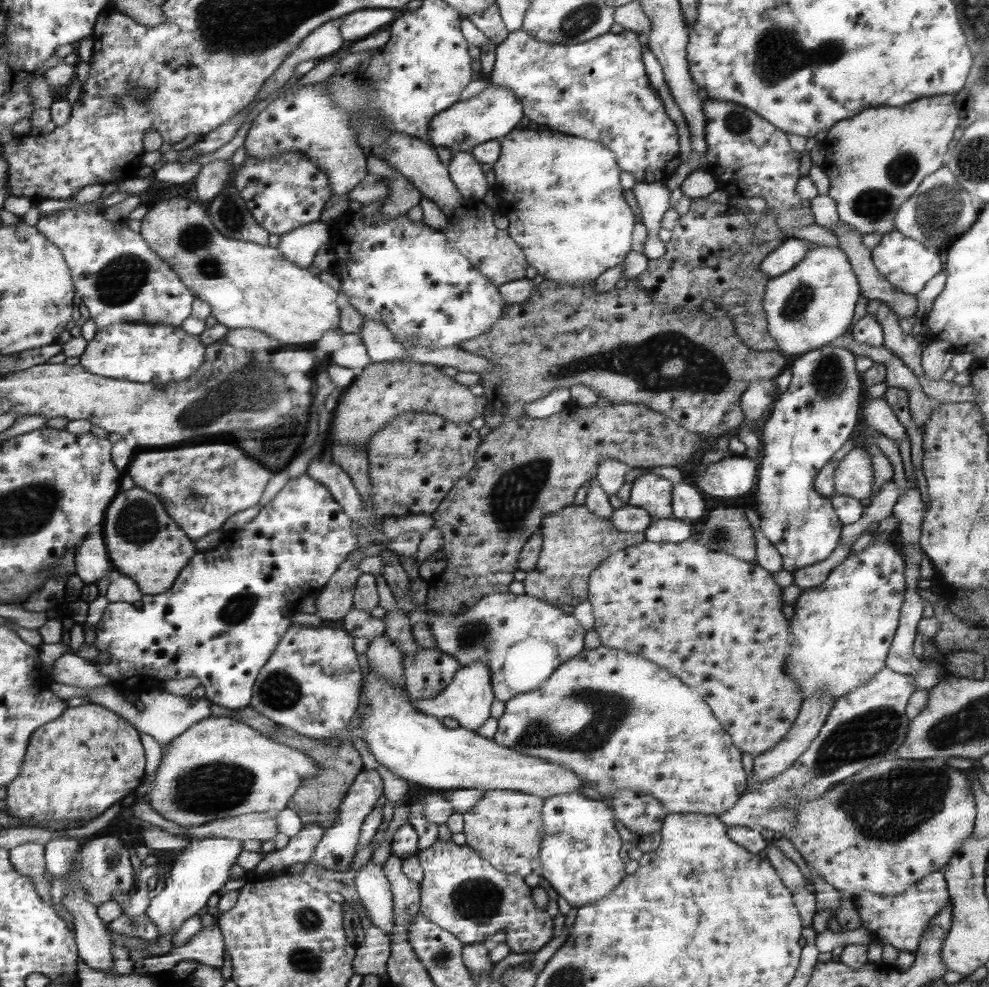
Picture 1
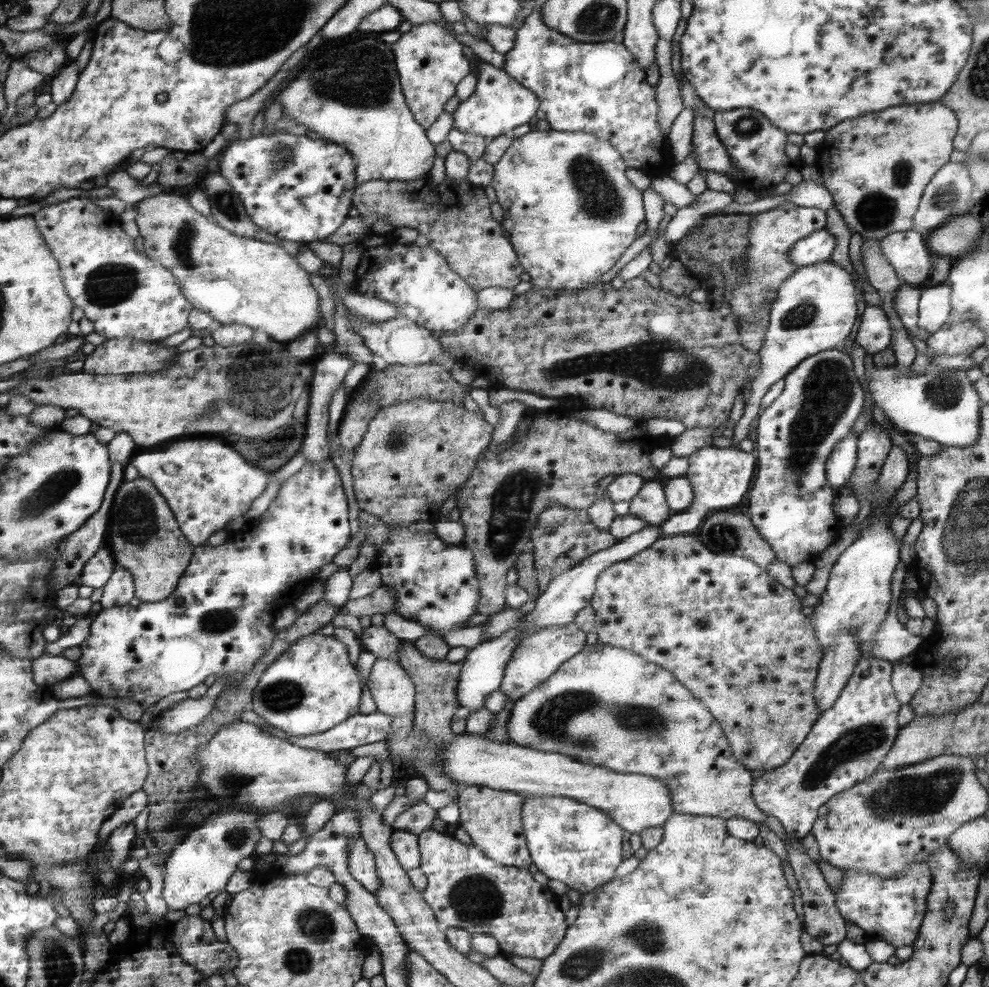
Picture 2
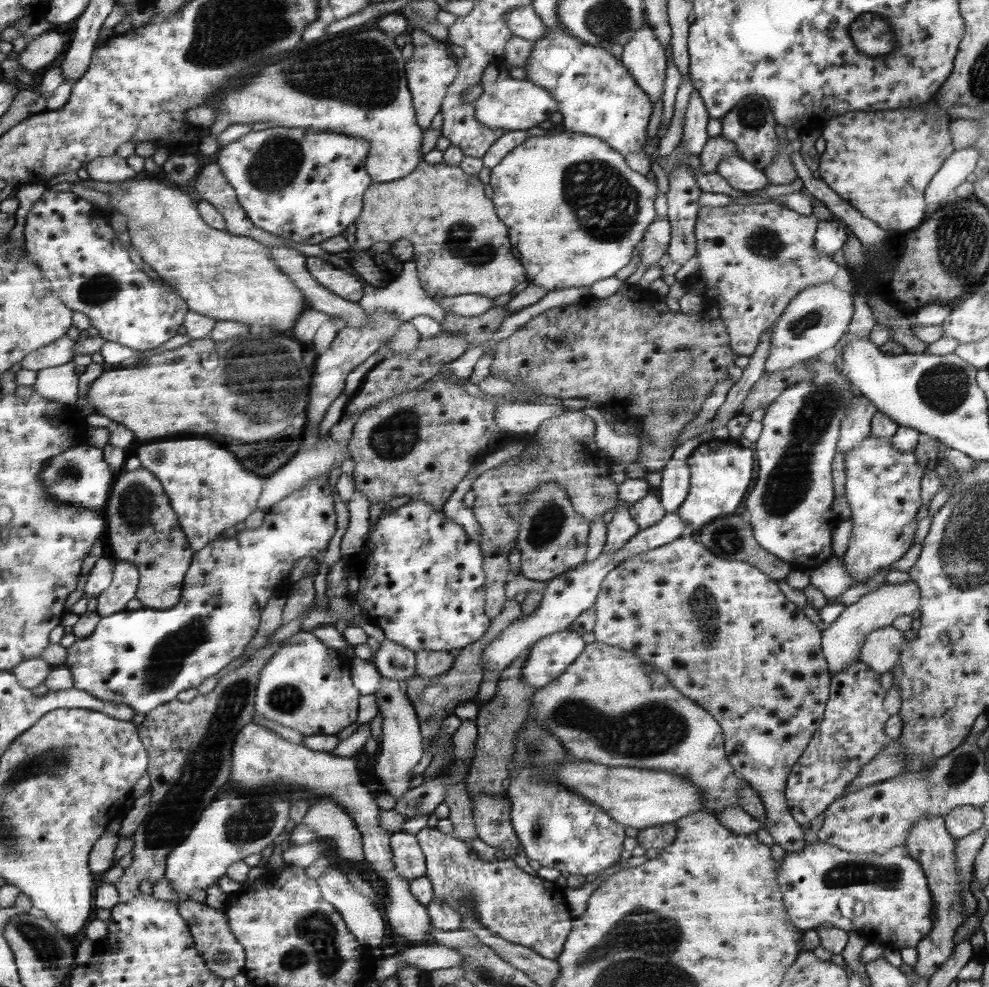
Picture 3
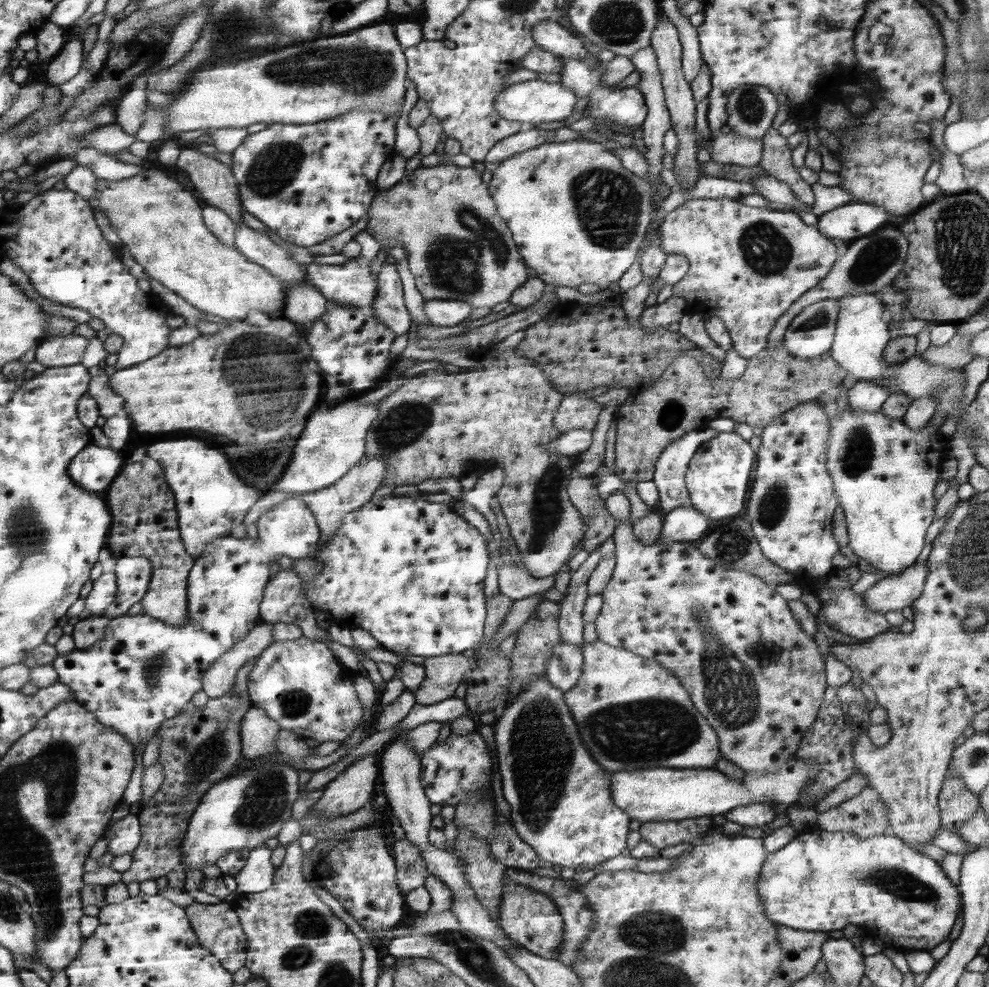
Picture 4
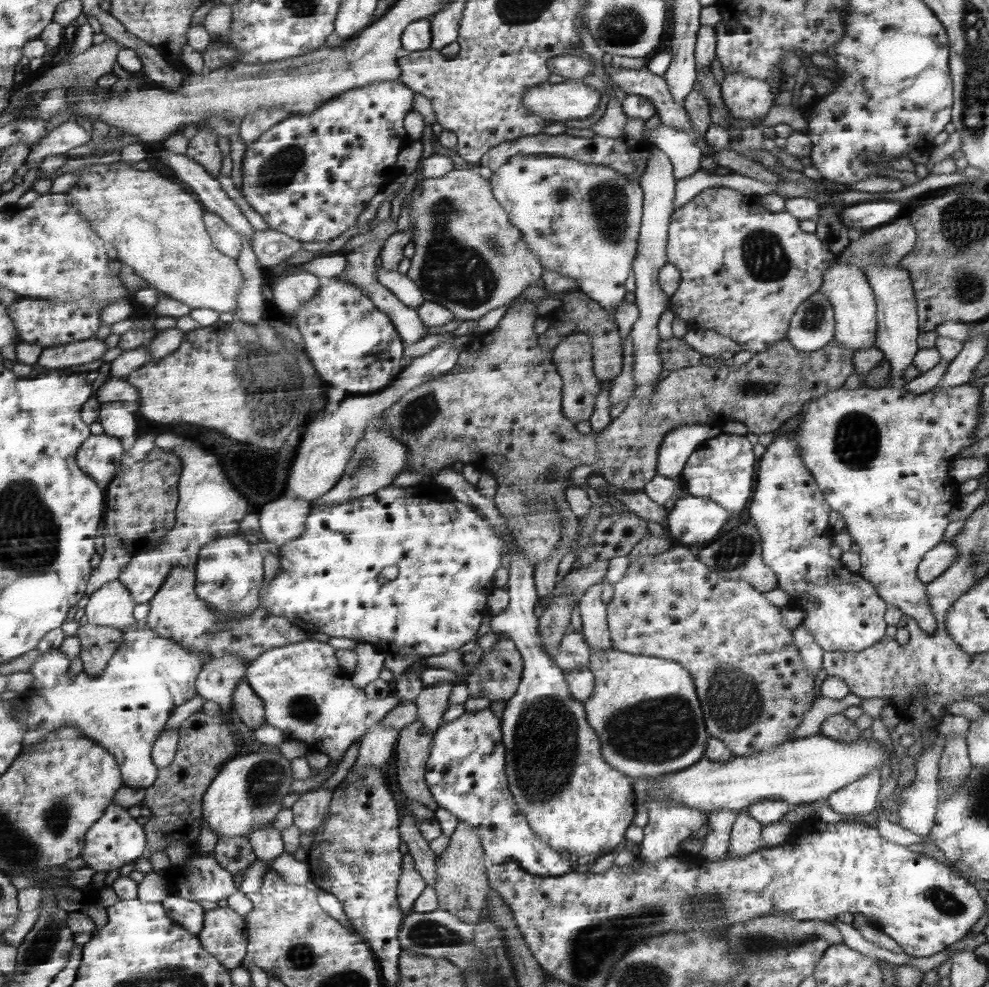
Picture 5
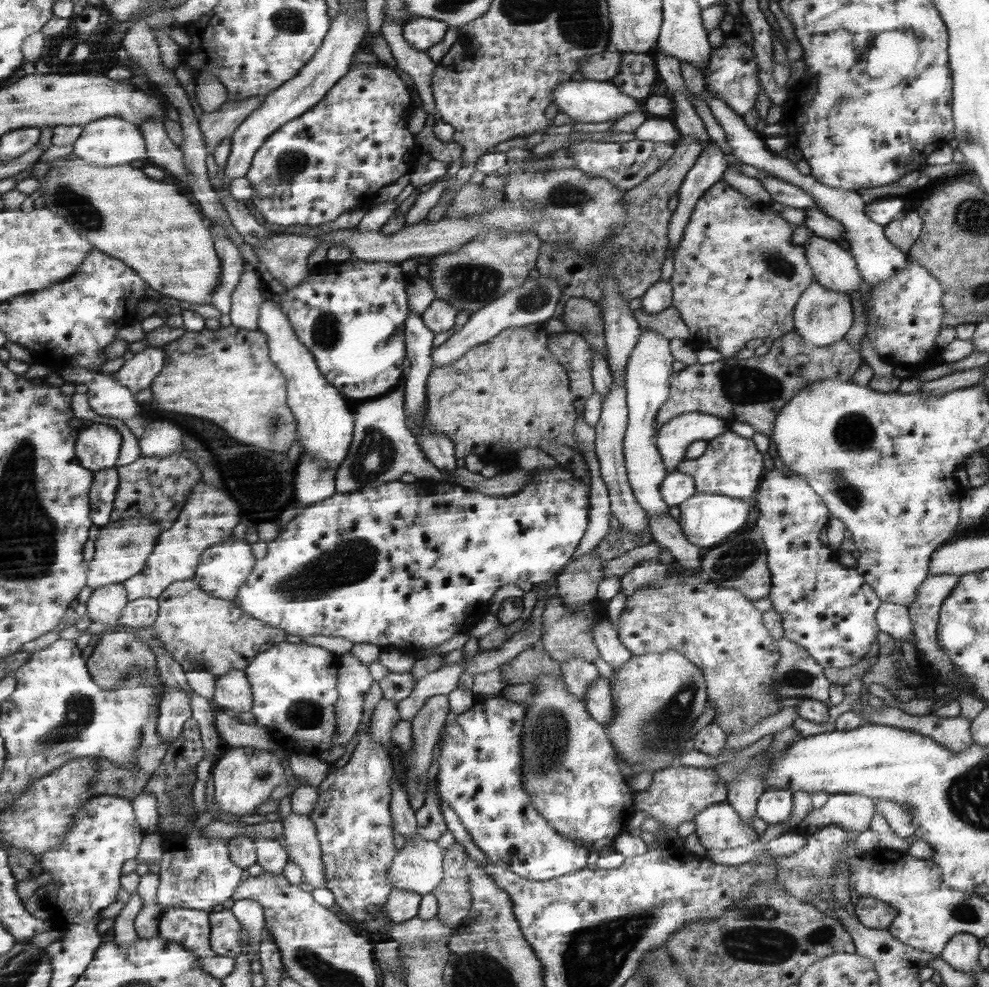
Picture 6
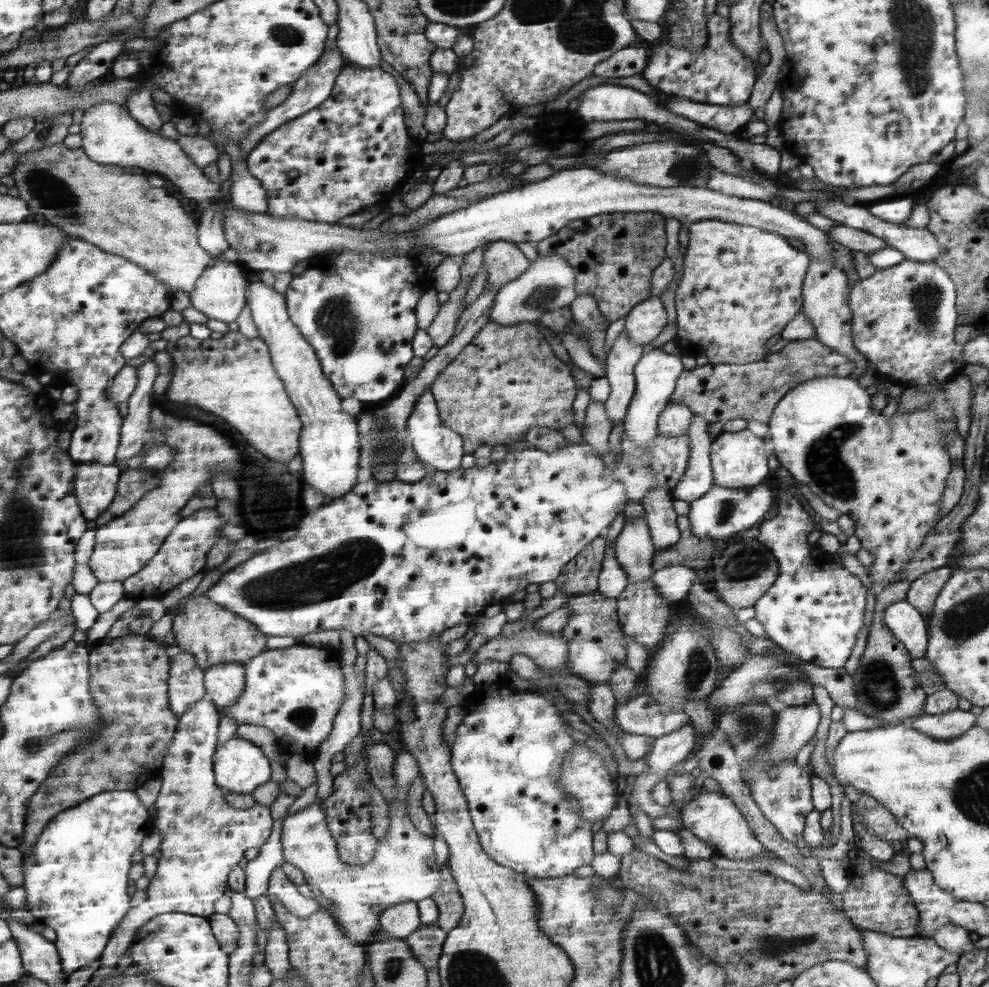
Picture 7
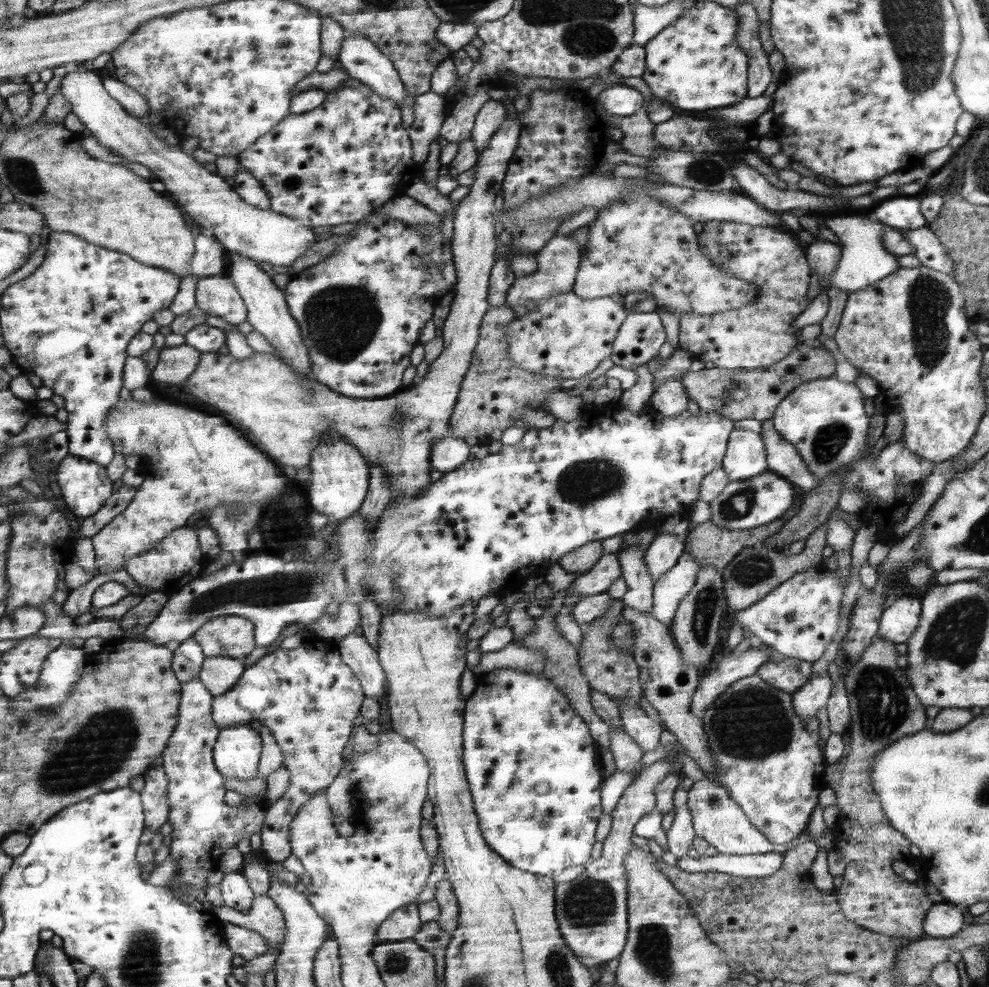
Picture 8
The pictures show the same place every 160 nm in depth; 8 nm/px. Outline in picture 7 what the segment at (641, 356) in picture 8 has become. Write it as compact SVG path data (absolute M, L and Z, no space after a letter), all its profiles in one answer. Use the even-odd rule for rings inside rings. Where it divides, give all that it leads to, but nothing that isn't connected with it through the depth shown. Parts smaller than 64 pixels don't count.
M649 295L643 302L632 306L625 316L623 331L632 343L645 346L667 322L659 296Z

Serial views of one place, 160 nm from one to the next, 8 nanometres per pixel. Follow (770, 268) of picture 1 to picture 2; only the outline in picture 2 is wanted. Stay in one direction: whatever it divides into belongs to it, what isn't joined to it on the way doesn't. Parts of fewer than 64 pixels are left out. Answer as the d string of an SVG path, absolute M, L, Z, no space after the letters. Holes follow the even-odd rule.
M817 230L792 244L788 261L796 268L821 262L833 256L835 239L826 230Z

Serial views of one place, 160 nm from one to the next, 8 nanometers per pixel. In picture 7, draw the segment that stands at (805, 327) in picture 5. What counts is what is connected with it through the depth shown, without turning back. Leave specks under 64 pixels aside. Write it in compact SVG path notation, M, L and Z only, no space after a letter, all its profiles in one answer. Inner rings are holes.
M814 260L810 263L809 270L804 276L803 290L801 291L801 303L800 311L803 312L803 316L809 320L809 324L813 326L814 339L820 341L821 344L831 348L833 352L841 353L841 356L847 356L849 360L852 360L856 364L856 368L849 376L852 379L857 380L861 376L862 372L865 374L866 366L865 358L859 354L854 348L852 343L852 310L848 304L848 295L850 290L847 289L847 279L845 273L842 270L837 270L830 262L824 262L824 260Z

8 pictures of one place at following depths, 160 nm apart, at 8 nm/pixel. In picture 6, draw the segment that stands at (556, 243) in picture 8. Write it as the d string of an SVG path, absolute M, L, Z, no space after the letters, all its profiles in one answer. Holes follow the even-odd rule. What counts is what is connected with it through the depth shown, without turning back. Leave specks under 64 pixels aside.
M539 275L536 280L526 280L519 288L506 292L477 312L472 312L462 328L457 329L442 344L433 349L431 354L432 366L441 368L451 364L451 361L457 361L469 351L469 348L487 342L505 328L543 323L553 316L557 302L559 302L559 296L558 283L546 276Z

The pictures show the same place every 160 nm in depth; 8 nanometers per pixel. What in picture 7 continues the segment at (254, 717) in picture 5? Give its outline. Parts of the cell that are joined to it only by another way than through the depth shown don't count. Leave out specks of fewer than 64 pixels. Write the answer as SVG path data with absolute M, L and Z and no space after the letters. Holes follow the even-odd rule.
M241 663L211 667L204 678L206 695L220 710L233 706L245 693L246 668Z

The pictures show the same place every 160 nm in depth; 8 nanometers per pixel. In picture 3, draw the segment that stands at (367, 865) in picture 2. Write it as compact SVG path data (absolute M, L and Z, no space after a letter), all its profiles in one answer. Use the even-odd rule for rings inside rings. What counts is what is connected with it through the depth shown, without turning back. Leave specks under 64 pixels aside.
M321 799L310 806L303 823L313 830L315 837L333 840L337 856L343 862L356 866L364 862L361 834L357 831L357 824L346 814L344 808L340 808L332 800Z

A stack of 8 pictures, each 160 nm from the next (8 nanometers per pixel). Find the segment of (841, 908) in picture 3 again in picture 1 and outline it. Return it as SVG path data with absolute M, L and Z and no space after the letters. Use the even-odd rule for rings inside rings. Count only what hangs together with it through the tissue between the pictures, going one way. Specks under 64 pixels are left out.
M942 872L924 876L920 882L897 896L881 896L866 890L853 895L853 904L860 916L861 927L866 928L873 939L881 941L884 945L891 945L898 951L913 953L918 950L930 921L940 914L950 901L947 882Z

